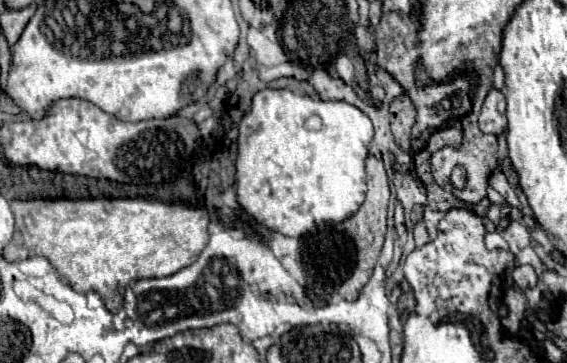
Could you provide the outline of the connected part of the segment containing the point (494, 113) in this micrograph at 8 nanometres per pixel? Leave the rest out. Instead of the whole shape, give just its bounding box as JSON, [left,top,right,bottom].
[479,90,507,134]

